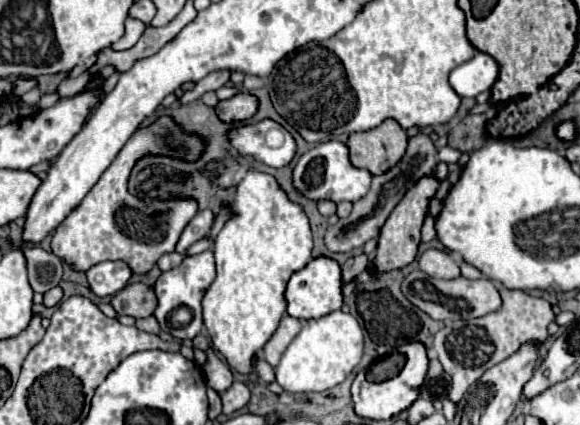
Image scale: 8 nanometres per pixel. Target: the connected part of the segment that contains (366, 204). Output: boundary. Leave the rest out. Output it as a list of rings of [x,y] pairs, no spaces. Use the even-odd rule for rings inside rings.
[[[412,136],[408,142],[408,150],[404,154],[404,158],[390,168],[388,172],[374,176],[372,178],[372,186],[368,190],[368,194],[364,198],[360,198],[358,202],[354,202],[354,208],[350,212],[350,216],[340,218],[334,226],[328,226],[326,234],[324,234],[324,244],[330,252],[350,252],[354,248],[362,248],[368,240],[376,238],[384,226],[384,222],[388,220],[390,212],[394,210],[394,206],[402,200],[402,196],[406,194],[408,188],[412,188],[416,184],[416,180],[420,180],[422,176],[430,174],[436,168],[438,160],[436,160],[436,146],[434,142],[424,136]]]

